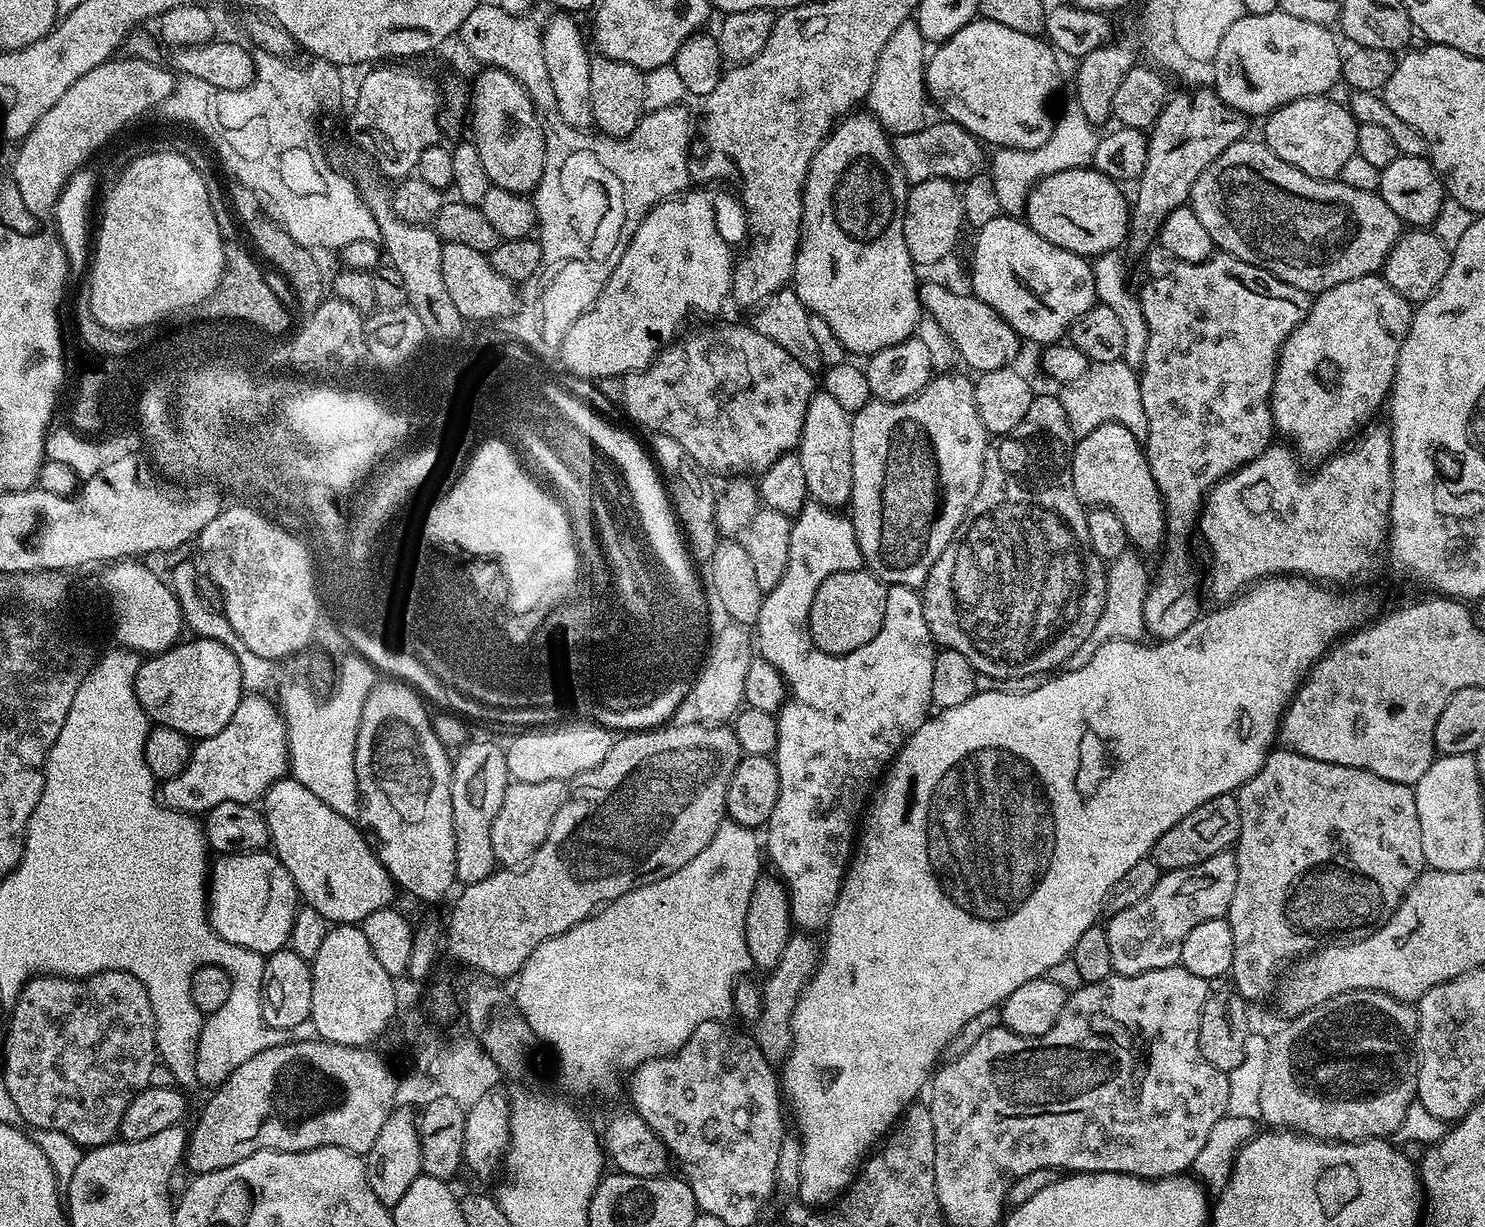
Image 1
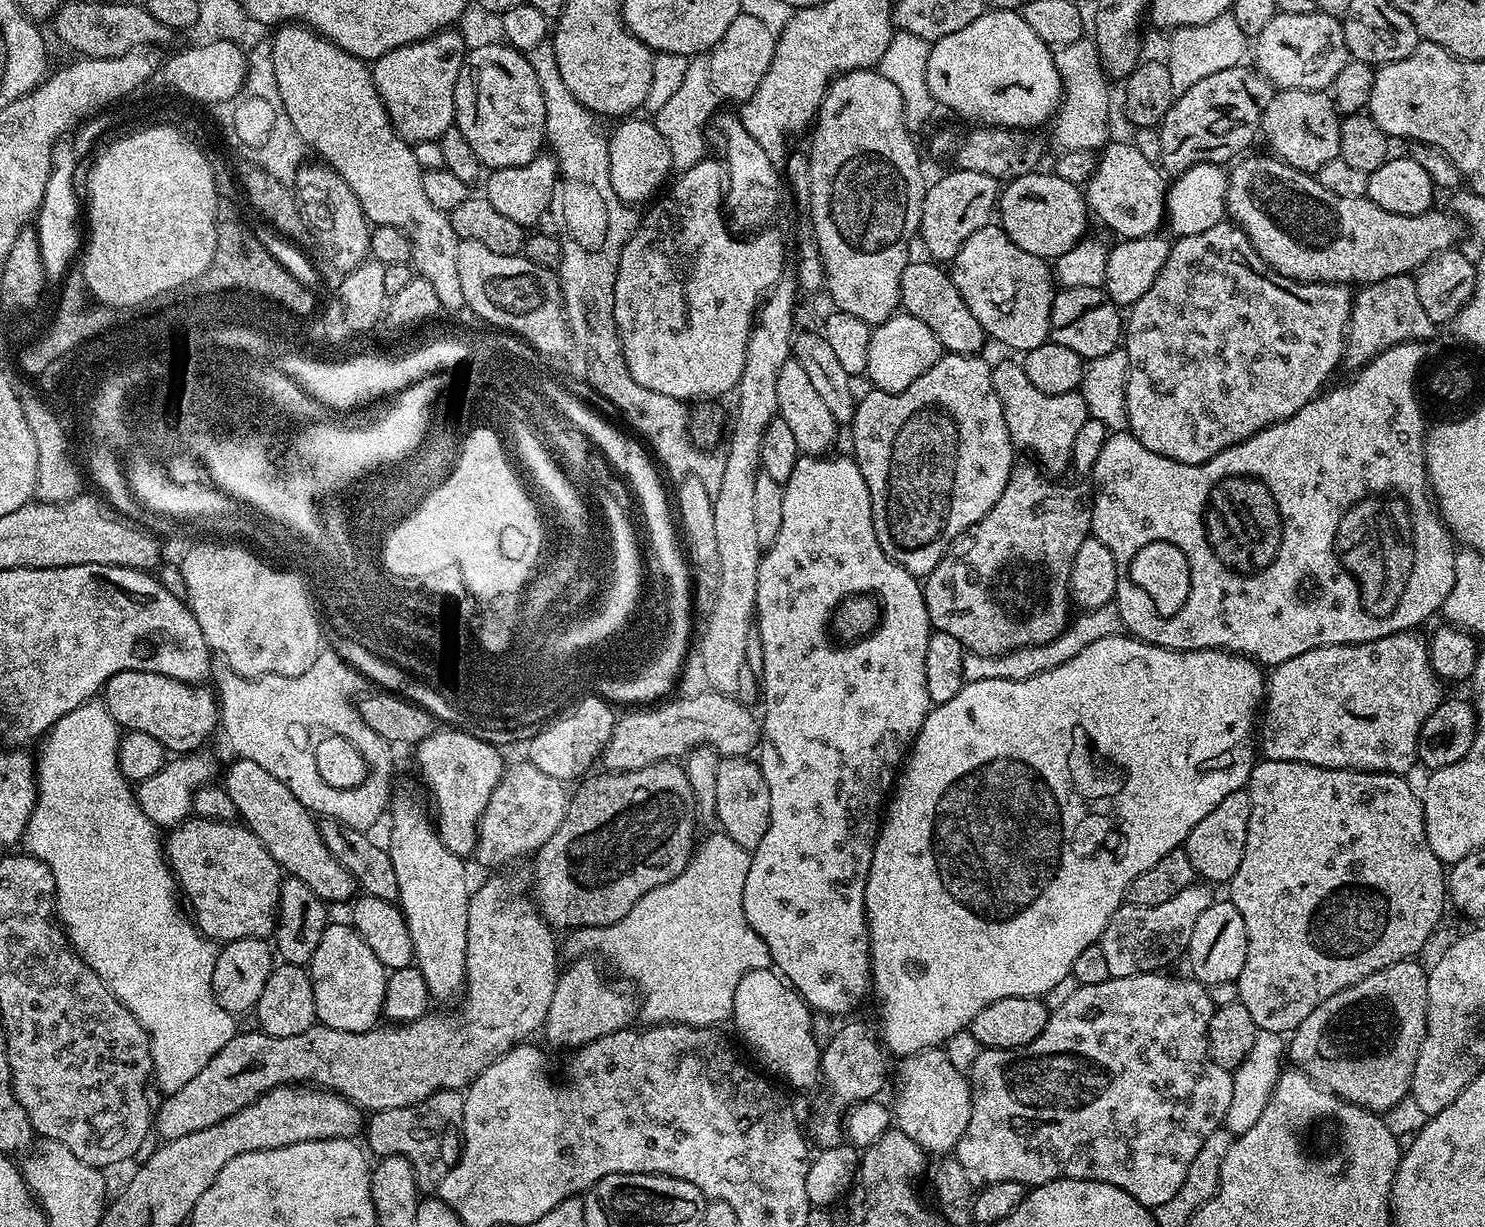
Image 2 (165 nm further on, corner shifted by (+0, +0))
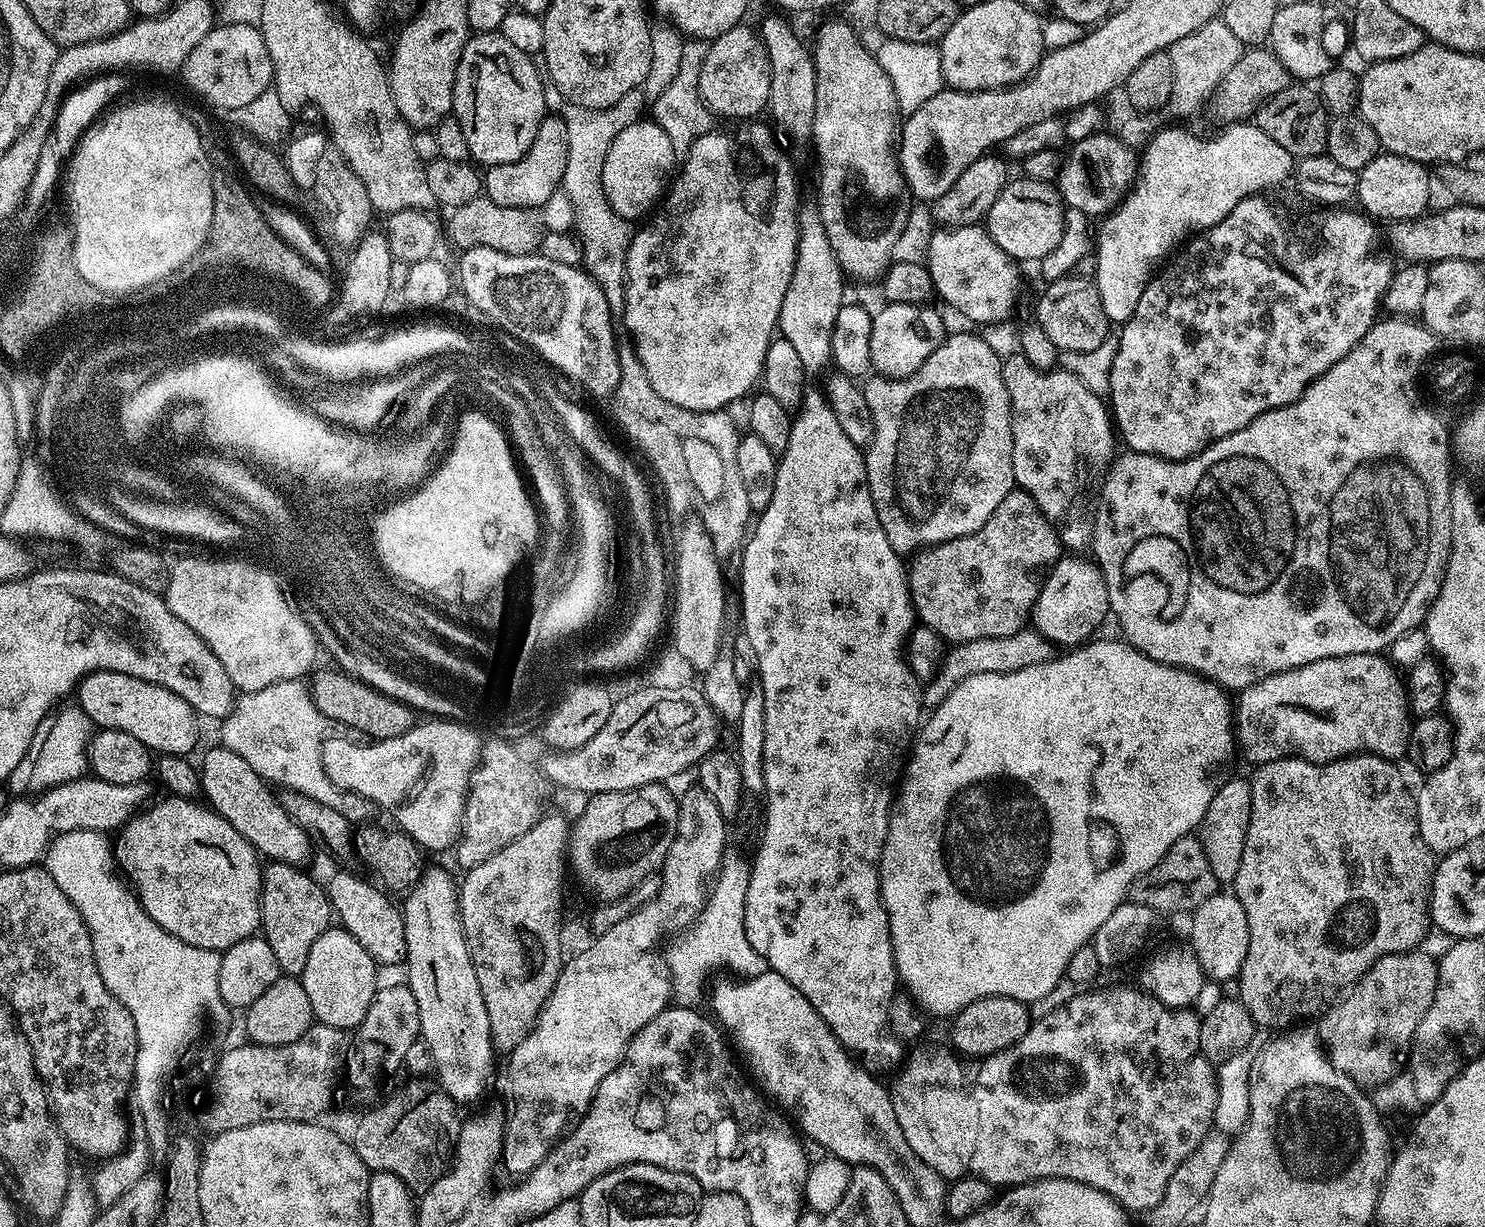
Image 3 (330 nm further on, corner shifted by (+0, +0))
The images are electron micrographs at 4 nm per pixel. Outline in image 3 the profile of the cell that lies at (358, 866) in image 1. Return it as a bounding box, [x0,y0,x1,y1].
[198,747,314,865]

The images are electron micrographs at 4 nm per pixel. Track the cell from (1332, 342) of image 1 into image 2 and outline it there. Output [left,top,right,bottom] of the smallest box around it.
[1346,275,1438,362]

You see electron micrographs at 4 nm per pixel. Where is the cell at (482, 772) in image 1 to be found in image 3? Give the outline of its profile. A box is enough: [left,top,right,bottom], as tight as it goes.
[322,718,482,853]

